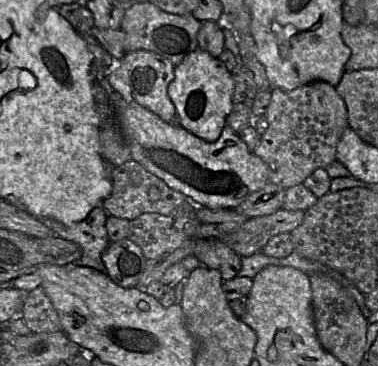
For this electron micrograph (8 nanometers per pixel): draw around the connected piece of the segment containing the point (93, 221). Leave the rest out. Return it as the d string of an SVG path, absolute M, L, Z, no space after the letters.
M99 206L83 219L75 221L72 229L54 219L45 218L41 221L50 227L56 236L80 246L82 256L78 261L73 262L74 264L105 272L102 254L111 242L106 229L108 217L105 209Z

